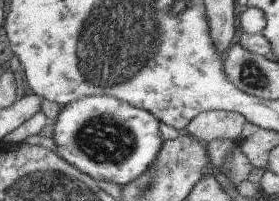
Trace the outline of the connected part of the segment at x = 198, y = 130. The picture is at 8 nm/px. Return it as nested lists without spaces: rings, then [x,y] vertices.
[[[214,110],[204,112],[189,123],[187,129],[197,140],[205,144],[220,139],[231,139],[239,143],[244,139],[244,131],[249,119],[238,112]]]

